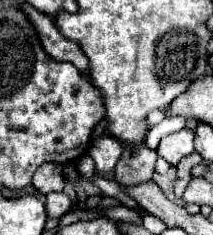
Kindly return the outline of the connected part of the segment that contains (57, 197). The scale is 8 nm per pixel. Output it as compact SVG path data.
M48 193L46 195L46 213L50 219L58 219L64 213L68 213L72 207L72 201L66 193Z

